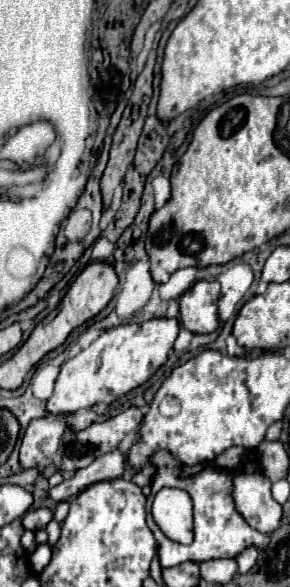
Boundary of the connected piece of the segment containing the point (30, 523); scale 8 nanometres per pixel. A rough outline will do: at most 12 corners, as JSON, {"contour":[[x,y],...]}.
{"contour":[[48,508],[28,510],[22,518],[26,530],[44,530],[54,512]]}

